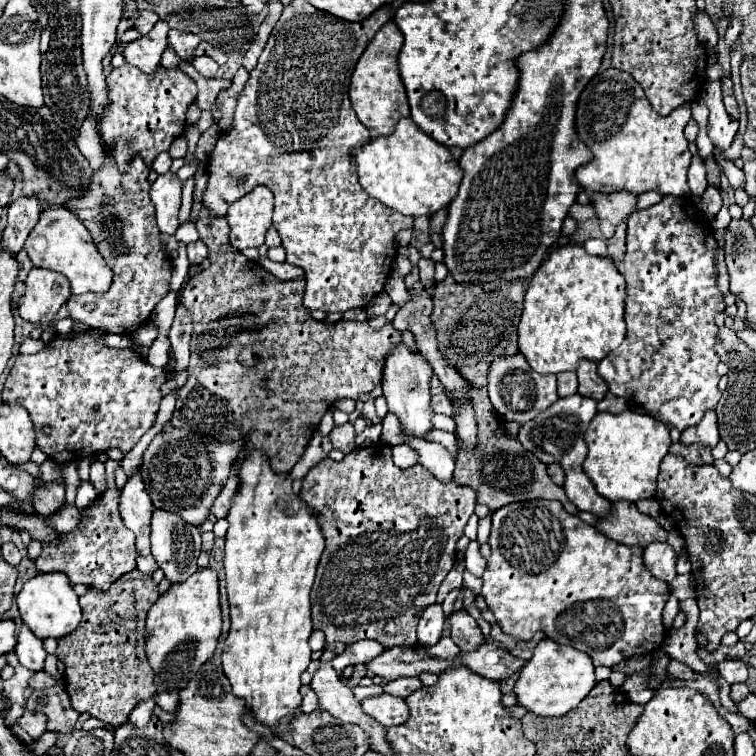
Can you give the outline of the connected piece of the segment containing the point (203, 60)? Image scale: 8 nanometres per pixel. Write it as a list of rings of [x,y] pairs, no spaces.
[[[206,55],[192,59],[192,67],[206,79],[214,79],[216,71],[218,71],[218,63],[212,57],[206,57]]]

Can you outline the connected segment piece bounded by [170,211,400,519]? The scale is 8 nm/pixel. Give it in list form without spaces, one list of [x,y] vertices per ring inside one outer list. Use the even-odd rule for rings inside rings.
[[[200,211],[200,217],[196,221],[196,227],[198,227],[198,233],[200,233],[200,239],[206,243],[208,247],[208,261],[210,261],[210,267],[204,269],[202,273],[198,273],[196,277],[188,279],[188,283],[184,285],[184,289],[180,291],[180,303],[184,305],[184,309],[190,311],[192,315],[192,321],[194,321],[194,331],[192,331],[192,339],[190,339],[190,365],[188,365],[188,381],[182,389],[178,389],[178,395],[176,395],[176,409],[174,409],[174,415],[172,415],[172,425],[176,429],[190,429],[194,433],[200,433],[200,435],[206,435],[210,439],[216,439],[220,443],[234,443],[234,441],[244,441],[244,445],[240,447],[240,453],[238,453],[238,459],[232,463],[230,467],[230,477],[226,481],[226,485],[222,487],[222,491],[218,493],[218,497],[214,499],[210,511],[214,517],[226,517],[228,515],[228,509],[232,505],[232,497],[238,493],[238,487],[240,487],[240,467],[242,467],[242,461],[254,451],[262,451],[268,455],[268,461],[270,461],[270,467],[274,473],[280,473],[280,475],[286,475],[294,465],[296,461],[302,457],[310,437],[314,435],[320,419],[324,417],[324,413],[340,399],[354,399],[358,401],[362,393],[370,393],[374,387],[378,387],[382,383],[382,371],[384,371],[384,361],[386,357],[394,351],[394,347],[400,345],[400,333],[390,325],[386,323],[382,329],[372,329],[368,325],[368,321],[338,321],[338,323],[326,323],[326,321],[316,321],[310,317],[310,311],[302,305],[302,295],[304,295],[304,279],[296,279],[296,281],[280,281],[276,279],[274,275],[270,275],[260,263],[256,261],[248,261],[240,251],[236,251],[230,241],[228,241],[228,233],[230,233],[230,227],[224,219],[214,219],[212,215],[206,215],[206,211]],[[244,347],[250,347],[254,351],[254,355],[258,357],[256,365],[254,367],[246,367],[238,361],[238,355]]]

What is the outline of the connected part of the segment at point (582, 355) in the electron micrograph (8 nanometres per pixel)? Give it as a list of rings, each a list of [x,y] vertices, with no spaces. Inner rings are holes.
[[[582,245],[550,253],[532,275],[518,325],[518,347],[538,373],[576,371],[580,359],[600,361],[624,341],[626,281],[608,257],[588,255]]]

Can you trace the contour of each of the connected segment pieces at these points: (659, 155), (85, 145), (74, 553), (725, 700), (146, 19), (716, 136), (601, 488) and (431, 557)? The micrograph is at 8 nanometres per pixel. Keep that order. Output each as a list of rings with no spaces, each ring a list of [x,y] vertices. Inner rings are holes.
[[[608,69],[608,71],[604,71],[604,73],[594,75],[592,81],[584,87],[584,91],[582,91],[580,99],[578,99],[578,107],[576,107],[576,133],[578,133],[580,141],[586,143],[588,149],[592,151],[592,155],[594,155],[590,163],[586,163],[586,165],[582,165],[580,169],[576,169],[576,179],[578,179],[578,183],[580,183],[584,189],[588,189],[588,191],[600,191],[600,193],[630,191],[630,193],[634,193],[634,195],[640,195],[640,193],[644,193],[644,191],[658,191],[658,193],[662,193],[662,195],[678,195],[678,197],[680,197],[680,195],[688,195],[688,167],[690,167],[692,155],[690,155],[690,151],[688,151],[688,141],[686,141],[686,137],[684,137],[684,127],[686,127],[686,123],[690,121],[690,105],[692,105],[692,101],[682,103],[682,105],[676,107],[668,117],[660,117],[660,115],[650,107],[648,99],[644,97],[642,87],[640,87],[638,83],[634,83],[634,79],[630,79],[630,75],[626,75],[624,71]]]
[[[90,115],[84,120],[84,124],[77,129],[74,140],[80,152],[88,160],[90,167],[94,171],[100,168],[104,160],[104,148],[97,135],[96,122]]]
[[[118,489],[104,491],[92,507],[82,511],[80,525],[72,533],[64,533],[58,545],[46,545],[42,555],[36,559],[36,567],[40,573],[60,571],[68,575],[72,585],[84,583],[100,587],[100,591],[106,591],[114,579],[136,569],[134,533],[126,529],[118,515]]]
[[[718,679],[718,681],[720,681],[720,701],[722,701],[722,705],[724,705],[728,711],[732,711],[732,713],[740,715],[738,705],[730,699],[730,685],[728,685],[724,679]]]
[[[140,11],[140,17],[136,19],[136,23],[134,23],[134,29],[138,29],[140,33],[148,33],[152,27],[154,27],[154,23],[158,21],[158,15],[154,13],[154,11]]]
[[[712,81],[706,85],[704,91],[704,103],[710,109],[708,117],[708,137],[712,139],[714,147],[720,151],[726,151],[734,139],[734,133],[738,131],[738,121],[732,121],[730,115],[724,109],[722,95],[720,95],[720,81]]]
[[[630,409],[618,415],[596,413],[596,417],[590,421],[584,439],[588,445],[584,473],[590,477],[600,495],[610,499],[612,503],[636,503],[640,499],[654,499],[660,463],[672,445],[670,429],[662,421]]]
[[[376,443],[370,447],[358,447],[352,453],[344,455],[344,459],[340,463],[332,461],[330,457],[322,459],[318,465],[314,465],[308,475],[304,477],[302,483],[302,491],[300,491],[300,499],[314,511],[314,517],[326,537],[326,549],[322,553],[322,559],[318,563],[318,573],[316,573],[316,581],[310,593],[310,601],[312,601],[312,625],[314,629],[322,629],[326,633],[326,643],[336,643],[342,641],[346,645],[362,641],[362,639],[374,639],[378,643],[382,643],[386,649],[390,647],[416,647],[418,645],[418,637],[416,637],[416,623],[418,623],[418,615],[422,615],[422,611],[436,601],[436,593],[438,587],[442,583],[442,579],[446,577],[446,573],[450,571],[450,567],[454,565],[456,559],[456,541],[464,535],[464,525],[468,523],[470,515],[474,513],[476,507],[476,493],[470,487],[460,487],[454,481],[450,483],[440,483],[432,473],[428,473],[422,465],[412,465],[408,469],[400,469],[392,463],[392,453],[390,453],[390,445],[384,443]]]

